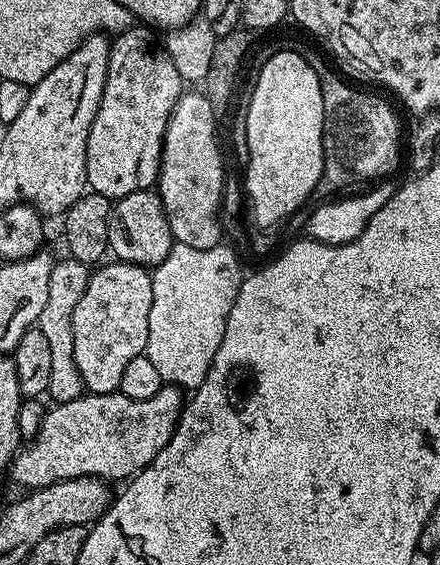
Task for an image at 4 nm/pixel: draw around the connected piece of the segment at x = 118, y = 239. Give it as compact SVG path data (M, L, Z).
M148 189L117 199L110 208L108 240L109 253L119 262L147 268L160 265L175 243L160 196L153 189Z

